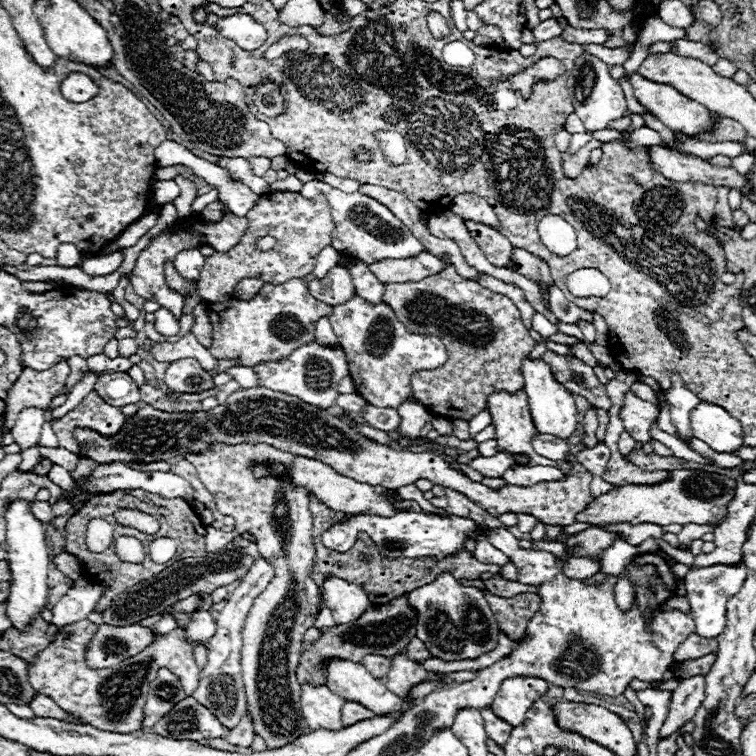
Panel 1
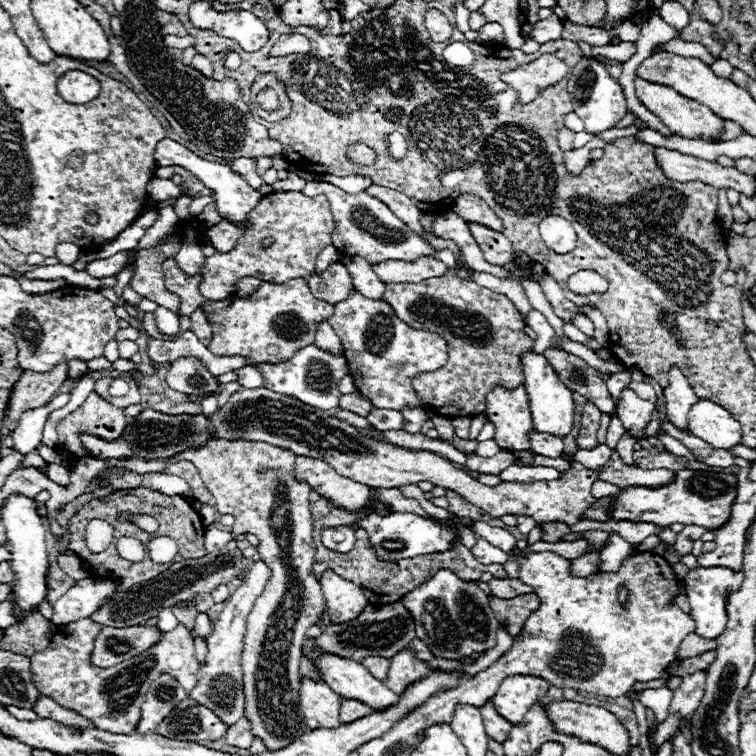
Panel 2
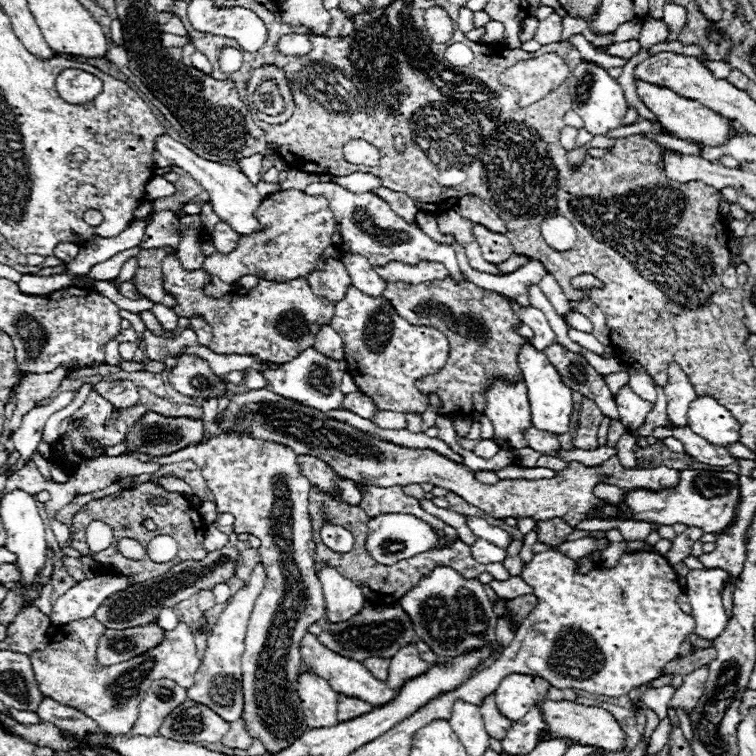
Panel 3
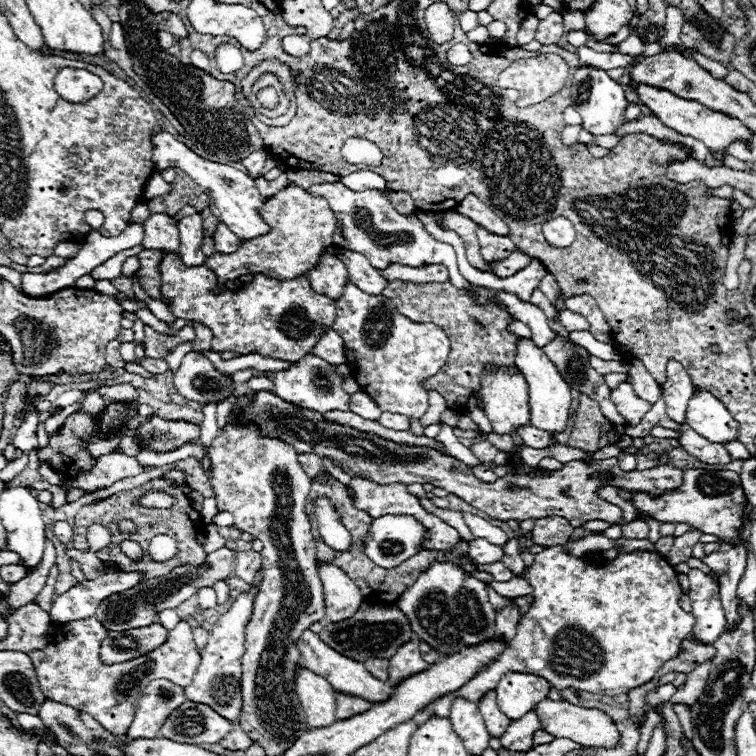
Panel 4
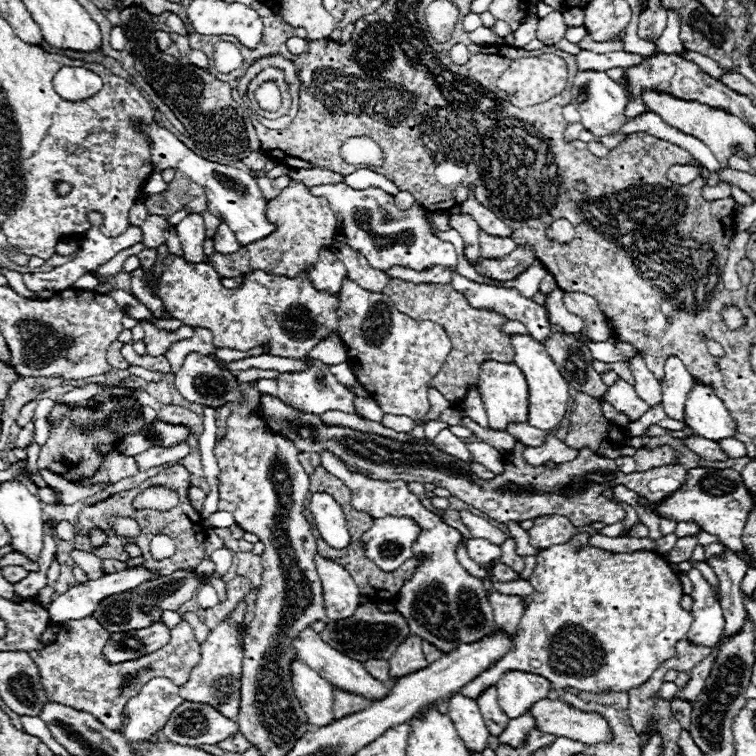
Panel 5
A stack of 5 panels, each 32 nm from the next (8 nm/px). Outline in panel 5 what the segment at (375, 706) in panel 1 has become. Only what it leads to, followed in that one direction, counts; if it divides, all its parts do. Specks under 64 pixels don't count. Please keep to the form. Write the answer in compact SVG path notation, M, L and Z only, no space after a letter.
M306 628L300 632L300 636L292 642L300 660L306 664L306 666L312 666L312 670L316 670L322 678L328 678L328 682L332 682L332 686L340 686L342 690L352 690L354 694L364 694L368 700L370 698L384 698L384 694L388 694L390 690L390 684L384 684L380 680L376 680L374 676L370 676L364 668L362 662L354 660L354 658L348 658L344 656L342 652L334 650L332 646L328 646L318 632L314 632L312 628Z

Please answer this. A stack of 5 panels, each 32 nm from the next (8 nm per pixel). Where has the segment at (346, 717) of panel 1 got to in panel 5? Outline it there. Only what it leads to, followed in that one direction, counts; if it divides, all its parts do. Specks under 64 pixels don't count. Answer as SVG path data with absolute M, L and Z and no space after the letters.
M334 688L334 716L336 718L344 718L348 714L354 714L356 710L364 710L368 702L370 700L366 700L364 696L356 696L356 694Z

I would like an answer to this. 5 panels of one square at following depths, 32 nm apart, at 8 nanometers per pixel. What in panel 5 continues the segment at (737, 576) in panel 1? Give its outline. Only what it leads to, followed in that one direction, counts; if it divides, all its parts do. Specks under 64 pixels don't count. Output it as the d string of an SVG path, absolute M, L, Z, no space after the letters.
M690 568L688 578L692 580L692 628L686 638L700 646L714 646L724 632L724 612L716 598L716 590L708 584L708 580L700 574L700 570Z

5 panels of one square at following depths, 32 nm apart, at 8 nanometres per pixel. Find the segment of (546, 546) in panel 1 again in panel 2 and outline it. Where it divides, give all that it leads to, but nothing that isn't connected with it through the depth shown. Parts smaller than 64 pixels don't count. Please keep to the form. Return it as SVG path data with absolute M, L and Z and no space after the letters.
M578 540L578 542L536 542L532 546L534 552L554 552L558 556L564 556L568 560L582 556L582 552L586 550L586 542Z

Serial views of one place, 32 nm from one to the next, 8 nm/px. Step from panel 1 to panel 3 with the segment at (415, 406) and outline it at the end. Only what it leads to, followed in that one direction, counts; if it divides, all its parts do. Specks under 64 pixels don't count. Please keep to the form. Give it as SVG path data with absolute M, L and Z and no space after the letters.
M406 412L406 430L410 432L422 432L422 414L416 414L416 412Z

